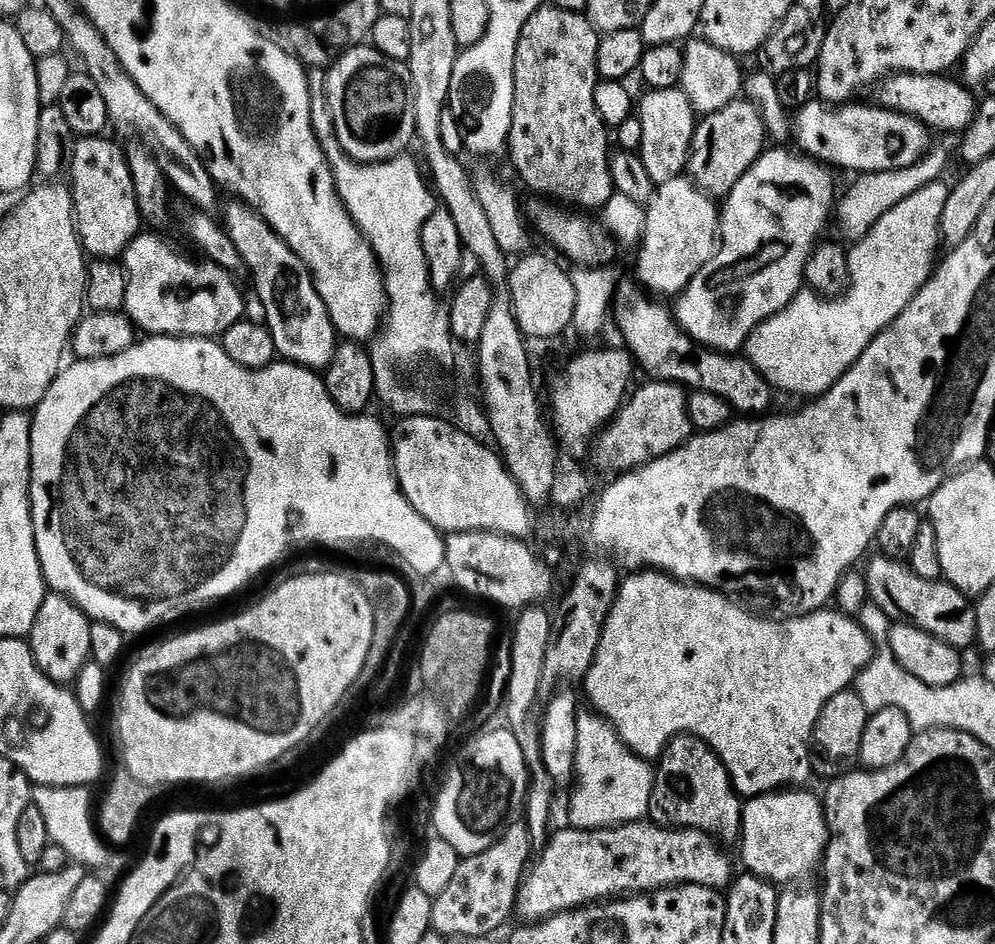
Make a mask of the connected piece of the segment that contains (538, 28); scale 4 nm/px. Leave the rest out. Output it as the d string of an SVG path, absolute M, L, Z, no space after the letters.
M545 6L536 11L534 15L526 22L526 26L518 38L518 50L516 51L516 69L514 70L514 82L516 83L516 101L512 107L512 125L510 126L510 134L508 135L506 152L509 152L509 154L512 155L512 164L514 167L516 167L516 172L518 175L520 175L521 182L524 183L530 191L536 192L532 194L539 194L541 197L551 198L553 201L563 202L565 205L575 206L580 210L588 210L584 208L596 208L596 210L603 209L604 205L610 202L610 198L614 194L614 189L612 186L612 175L610 174L610 162L612 161L612 158L610 155L610 147L608 148L608 140L610 144L610 129L607 124L602 122L602 118L597 114L596 107L594 106L594 90L596 89L598 77L600 74L600 71L598 70L598 46L600 45L600 37L601 33L597 32L596 27L594 27L593 24L588 21L587 15L578 12L571 12L570 10L562 10L561 8L555 6Z

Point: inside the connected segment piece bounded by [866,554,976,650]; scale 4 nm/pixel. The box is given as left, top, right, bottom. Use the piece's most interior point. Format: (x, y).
(936, 606)

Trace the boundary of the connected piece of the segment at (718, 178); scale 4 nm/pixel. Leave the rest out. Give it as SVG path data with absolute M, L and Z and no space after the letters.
M737 98L734 102L730 102L730 106L703 117L697 123L694 142L692 143L692 153L688 159L686 169L687 175L709 196L726 198L732 192L732 187L742 178L742 174L746 174L746 170L750 170L750 166L754 166L757 158L766 151L764 140L766 141L766 133L762 122L762 114L751 100Z

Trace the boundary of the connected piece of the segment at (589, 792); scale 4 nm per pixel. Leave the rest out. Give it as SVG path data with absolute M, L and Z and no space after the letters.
M595 710L581 711L576 775L567 823L573 828L594 829L643 821L648 816L653 783L653 765L626 746L615 726Z

